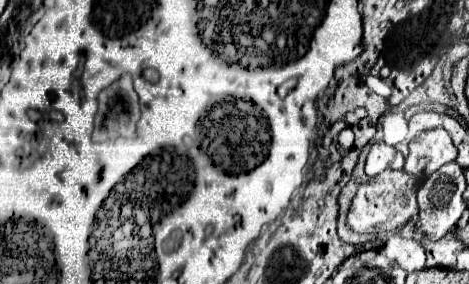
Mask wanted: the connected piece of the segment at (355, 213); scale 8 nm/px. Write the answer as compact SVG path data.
M383 171L375 177L371 177L367 183L363 183L353 197L349 215L347 215L347 225L351 231L357 233L377 233L377 231L395 231L403 227L407 221L415 219L419 213L417 205L417 187L419 179L409 175L407 171Z

